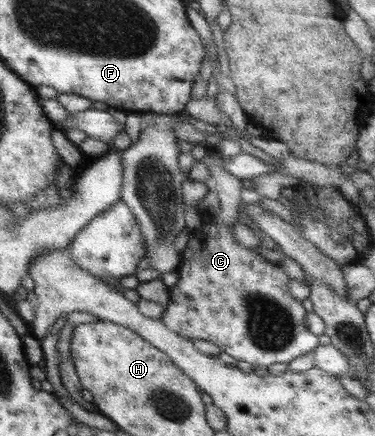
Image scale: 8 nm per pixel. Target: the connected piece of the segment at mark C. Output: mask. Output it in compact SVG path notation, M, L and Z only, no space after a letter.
M212 187L204 199L198 201L202 223L189 234L184 258L179 265L180 279L170 289L170 303L165 306L161 322L186 339L206 339L218 345L238 361L248 361L253 366L269 367L272 363L290 363L298 356L318 347L318 336L306 324L306 308L288 292L288 272L280 263L266 260L255 248L246 248L236 242L230 226L219 224L216 213L220 210L218 192Z

